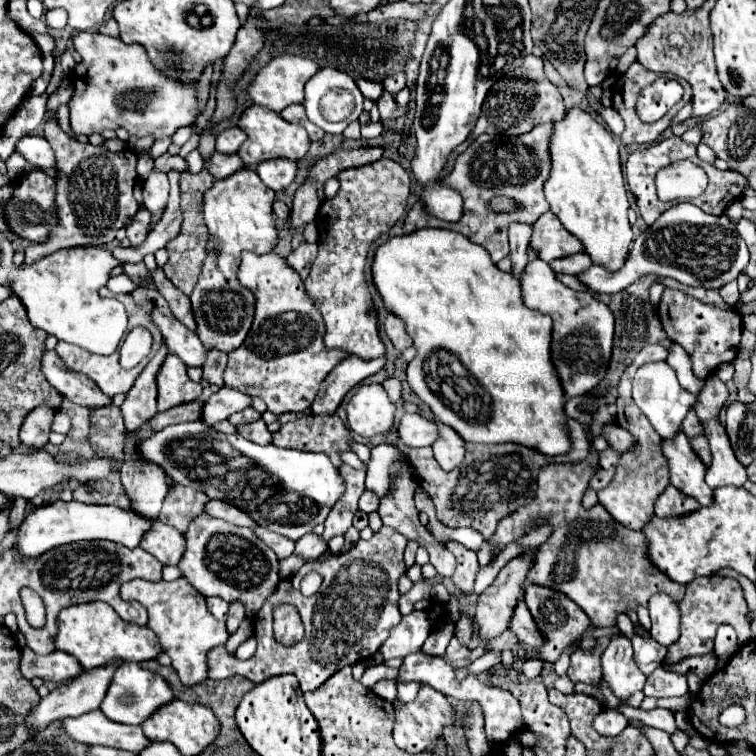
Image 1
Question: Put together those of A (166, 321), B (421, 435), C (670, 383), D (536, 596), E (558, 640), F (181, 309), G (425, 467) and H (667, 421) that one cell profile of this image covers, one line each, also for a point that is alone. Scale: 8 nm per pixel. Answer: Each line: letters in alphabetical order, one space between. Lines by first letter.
A
B
C H
D E
F
G

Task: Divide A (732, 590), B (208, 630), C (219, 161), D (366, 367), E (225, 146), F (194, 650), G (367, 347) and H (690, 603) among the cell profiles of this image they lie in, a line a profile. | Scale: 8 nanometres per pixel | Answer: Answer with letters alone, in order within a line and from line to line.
A H
B F
C
D
E
G

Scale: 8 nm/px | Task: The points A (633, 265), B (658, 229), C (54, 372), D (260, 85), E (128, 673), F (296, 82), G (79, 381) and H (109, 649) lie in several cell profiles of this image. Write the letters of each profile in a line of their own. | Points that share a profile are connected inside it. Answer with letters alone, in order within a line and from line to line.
A B
C G
D F
E
H

